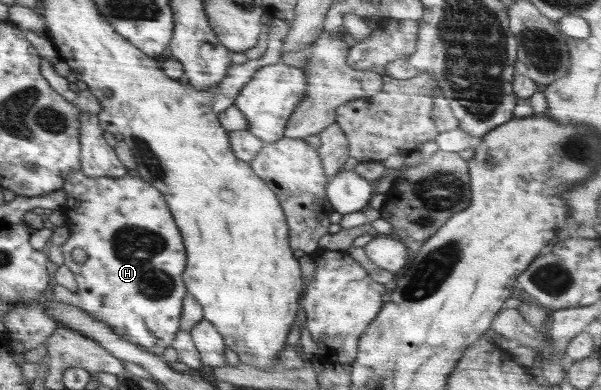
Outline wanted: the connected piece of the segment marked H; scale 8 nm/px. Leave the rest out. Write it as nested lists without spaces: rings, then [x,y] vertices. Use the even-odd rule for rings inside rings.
[[[133,171],[115,180],[108,177],[85,178],[81,172],[69,174],[64,178],[61,189],[66,194],[66,200],[58,209],[66,216],[64,225],[68,227],[69,238],[60,250],[64,255],[64,265],[74,274],[76,290],[71,292],[64,287],[54,286],[51,294],[56,299],[66,301],[97,320],[113,326],[114,332],[121,338],[163,356],[181,330],[179,321],[186,294],[182,276],[187,261],[180,230],[168,210],[164,196],[152,184],[144,184],[144,180]],[[136,230],[148,230],[158,234],[136,234]],[[74,248],[82,248],[88,258],[82,263],[76,263],[70,255]]]

